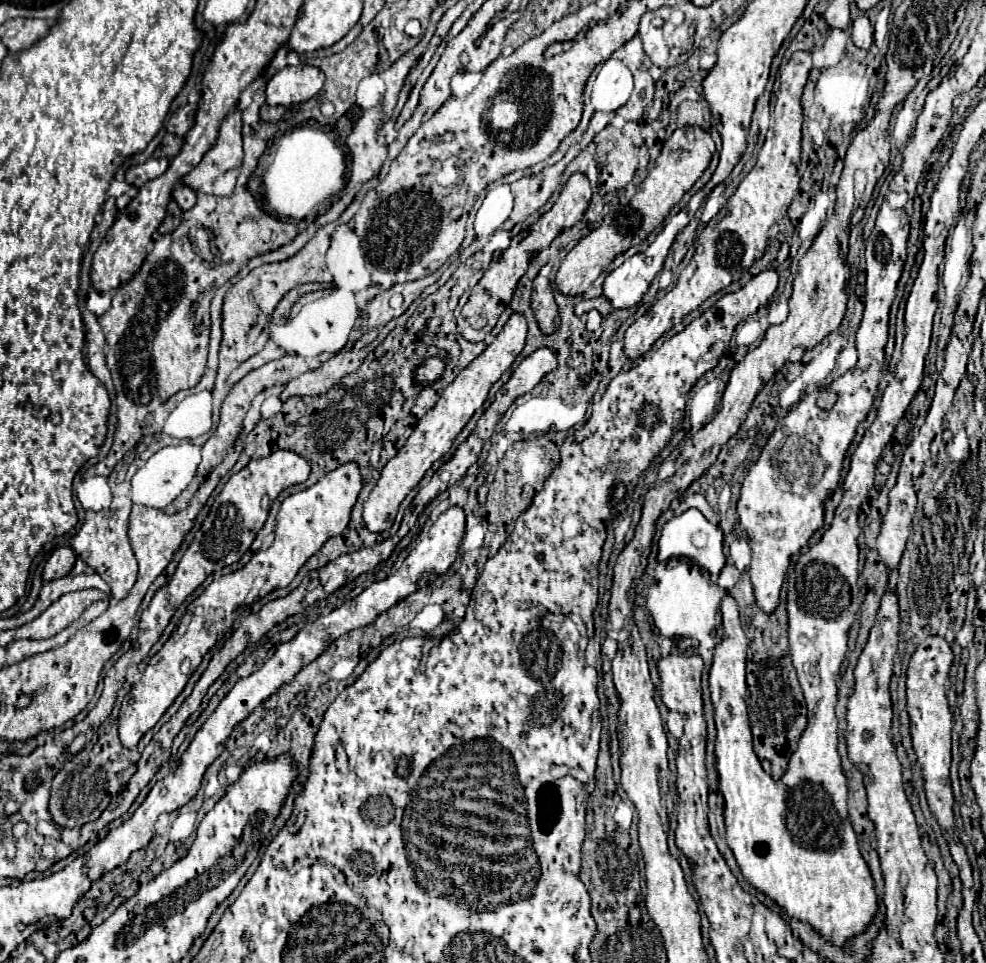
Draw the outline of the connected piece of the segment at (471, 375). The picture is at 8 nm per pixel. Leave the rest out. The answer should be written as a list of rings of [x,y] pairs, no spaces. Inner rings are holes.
[[[511,315],[509,321],[503,325],[503,329],[499,331],[499,335],[493,339],[491,345],[487,345],[487,349],[475,357],[457,377],[455,381],[443,391],[443,395],[439,397],[439,401],[435,403],[433,409],[429,409],[415,425],[411,437],[407,439],[407,443],[399,449],[399,453],[381,469],[381,477],[377,481],[377,485],[373,487],[369,499],[365,501],[363,507],[363,523],[371,533],[383,533],[387,529],[391,529],[397,509],[401,505],[401,501],[407,497],[407,493],[423,479],[425,471],[439,459],[443,457],[455,437],[461,433],[461,429],[467,425],[467,421],[473,417],[473,413],[477,409],[483,407],[487,393],[491,389],[491,385],[513,365],[515,357],[521,353],[523,345],[525,345],[525,335],[527,335],[527,321],[521,315]]]

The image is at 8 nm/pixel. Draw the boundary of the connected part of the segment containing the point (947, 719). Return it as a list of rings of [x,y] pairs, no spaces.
[[[927,637],[917,651],[913,653],[907,669],[907,711],[911,717],[911,737],[917,761],[925,779],[925,795],[929,807],[939,821],[941,829],[947,831],[953,827],[953,791],[949,779],[951,765],[951,733],[953,715],[949,711],[949,703],[945,697],[945,679],[949,677],[949,669],[953,663],[953,653],[949,643],[943,637]]]

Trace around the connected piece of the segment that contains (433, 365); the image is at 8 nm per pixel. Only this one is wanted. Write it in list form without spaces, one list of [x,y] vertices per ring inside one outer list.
[[[439,357],[427,359],[427,363],[417,369],[417,381],[423,383],[423,385],[431,385],[443,375],[443,371],[445,371],[445,367],[441,367],[441,359]]]

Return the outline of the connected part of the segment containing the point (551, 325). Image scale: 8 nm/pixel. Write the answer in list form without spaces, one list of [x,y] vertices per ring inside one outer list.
[[[535,277],[533,281],[533,293],[531,293],[531,309],[533,315],[539,323],[539,329],[545,335],[551,335],[559,329],[559,313],[557,313],[557,303],[553,299],[553,291],[549,285],[547,277]]]

